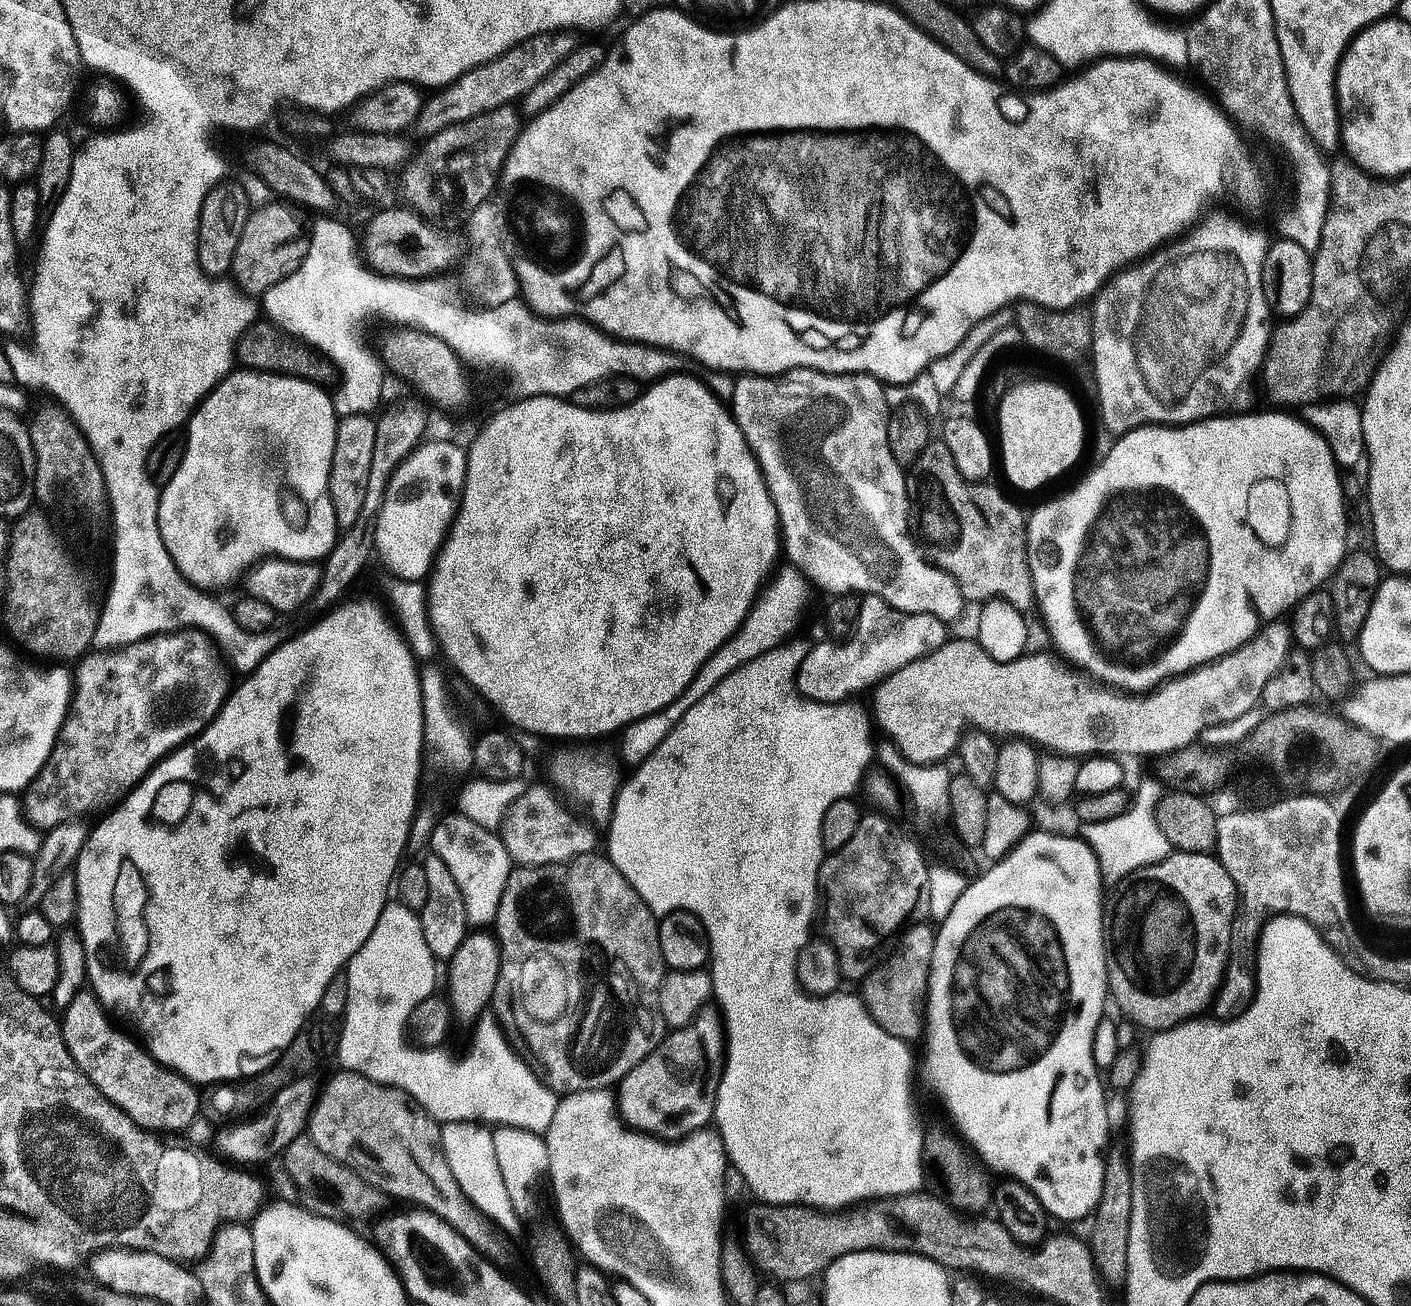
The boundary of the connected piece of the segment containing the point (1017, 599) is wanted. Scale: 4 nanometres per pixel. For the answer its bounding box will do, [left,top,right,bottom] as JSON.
[908,442,1037,614]

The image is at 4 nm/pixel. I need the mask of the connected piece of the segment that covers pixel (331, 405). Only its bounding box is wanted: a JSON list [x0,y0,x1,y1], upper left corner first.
[158,370,338,592]

